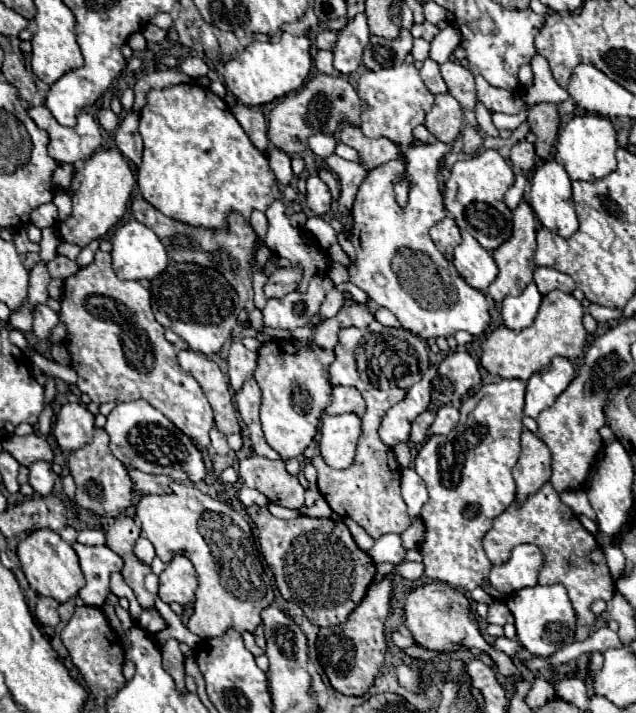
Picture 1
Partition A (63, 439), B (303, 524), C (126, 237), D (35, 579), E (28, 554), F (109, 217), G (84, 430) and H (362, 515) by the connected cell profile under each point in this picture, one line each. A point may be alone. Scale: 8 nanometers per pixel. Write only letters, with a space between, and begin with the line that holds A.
A G
B
C
D E
F
H

